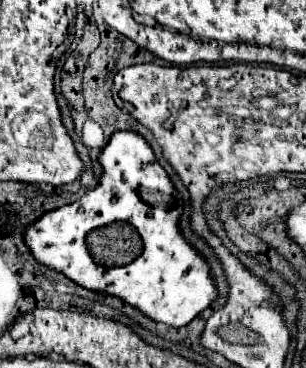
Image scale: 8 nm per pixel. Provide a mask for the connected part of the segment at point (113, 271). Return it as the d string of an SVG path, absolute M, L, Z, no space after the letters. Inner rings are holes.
M116 131L116 133L110 137L110 141L106 143L106 147L102 149L102 153L100 153L100 157L98 157L98 163L100 163L100 167L102 167L102 175L100 175L96 187L90 189L90 191L88 191L84 197L80 197L78 201L74 201L74 203L70 203L70 205L62 205L62 207L52 209L52 211L46 211L40 219L36 219L36 223L28 225L28 227L24 229L24 245L30 249L32 257L36 259L38 265L44 265L44 267L48 267L48 269L52 269L52 271L58 271L58 273L66 275L70 281L78 283L80 287L90 289L90 291L98 291L98 293L104 293L104 295L118 297L118 299L122 299L126 305L136 307L142 315L146 315L146 317L152 319L154 323L164 323L166 327L184 327L184 325L190 323L198 313L202 313L206 307L210 307L210 303L216 299L216 287L214 287L214 283L212 283L212 279L210 279L206 261L190 247L190 243L188 243L188 241L180 235L180 231L178 231L178 217L180 217L180 213L162 213L162 211L170 209L170 207L178 201L178 193L176 193L174 185L170 183L166 171L158 165L156 157L154 157L154 153L152 153L152 149L150 149L150 145L144 141L144 137L140 137L140 135L134 133L134 131ZM116 221L128 223L128 225L132 225L132 227L136 229L136 233L138 233L138 237L140 237L140 241L142 241L142 253L136 255L136 259L130 259L130 251L128 251L128 247L126 247L128 243L122 241L122 239L118 241L116 235L114 235L112 239L110 239L110 237L90 237L90 239L88 239L88 233L90 233L90 231L100 229L100 227L106 227L106 225L116 223Z

